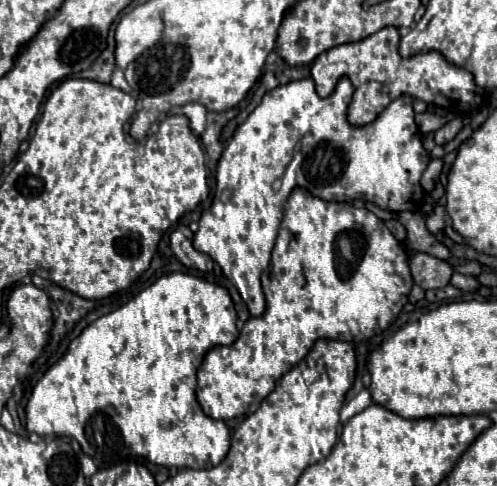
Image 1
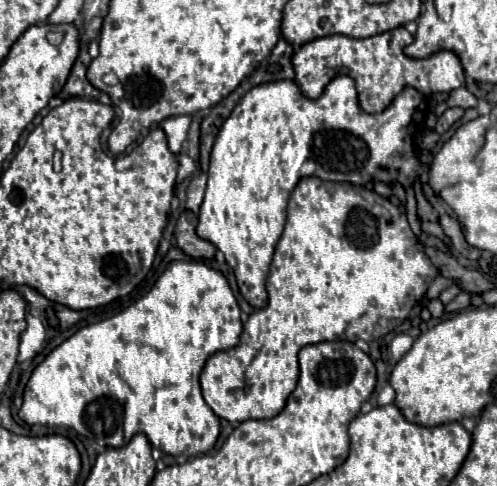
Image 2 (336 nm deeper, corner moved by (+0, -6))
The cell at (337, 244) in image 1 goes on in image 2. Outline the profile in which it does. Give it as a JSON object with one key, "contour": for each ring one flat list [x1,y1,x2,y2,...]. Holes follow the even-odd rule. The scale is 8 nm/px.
{"contour":[[308,176,298,182,288,202,288,220,276,246,266,280,268,304,250,314,240,344,212,354,200,374,202,394,216,416,228,422,274,418,298,384,298,350,324,340,374,340,406,320,412,304,420,302,438,270,412,232,408,218,390,200,364,186,326,182]]}

